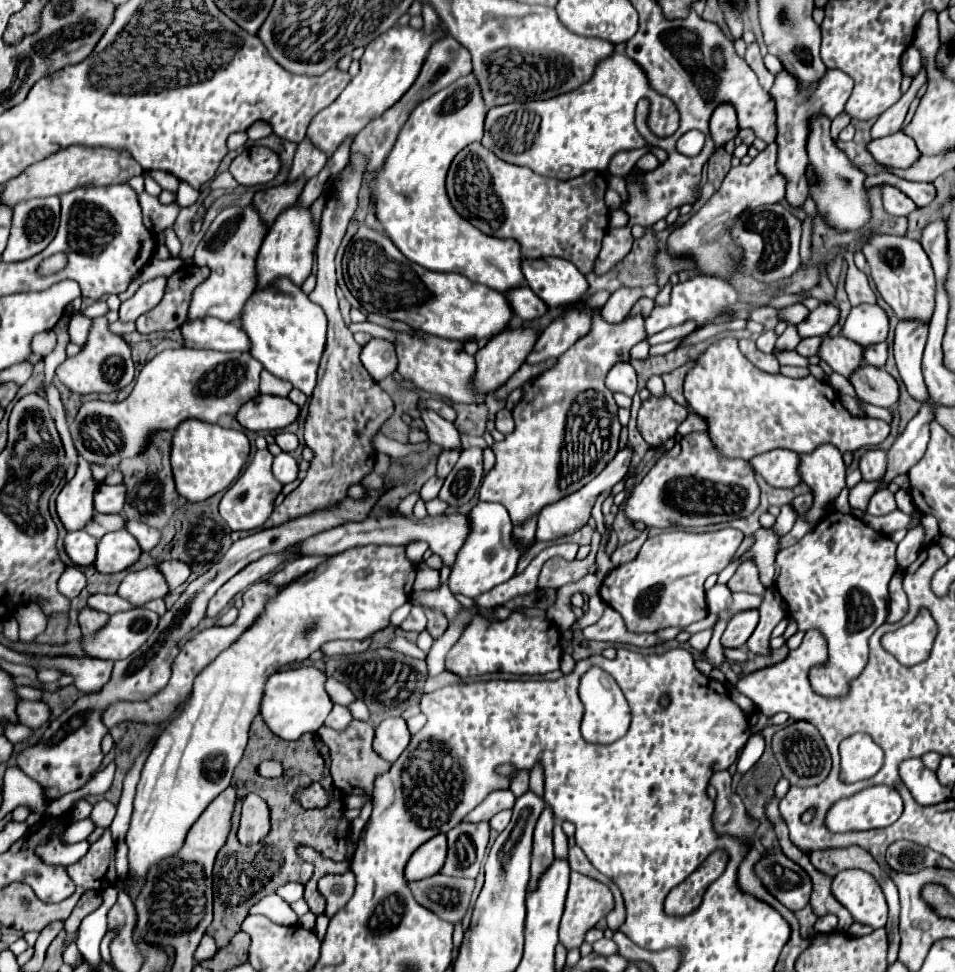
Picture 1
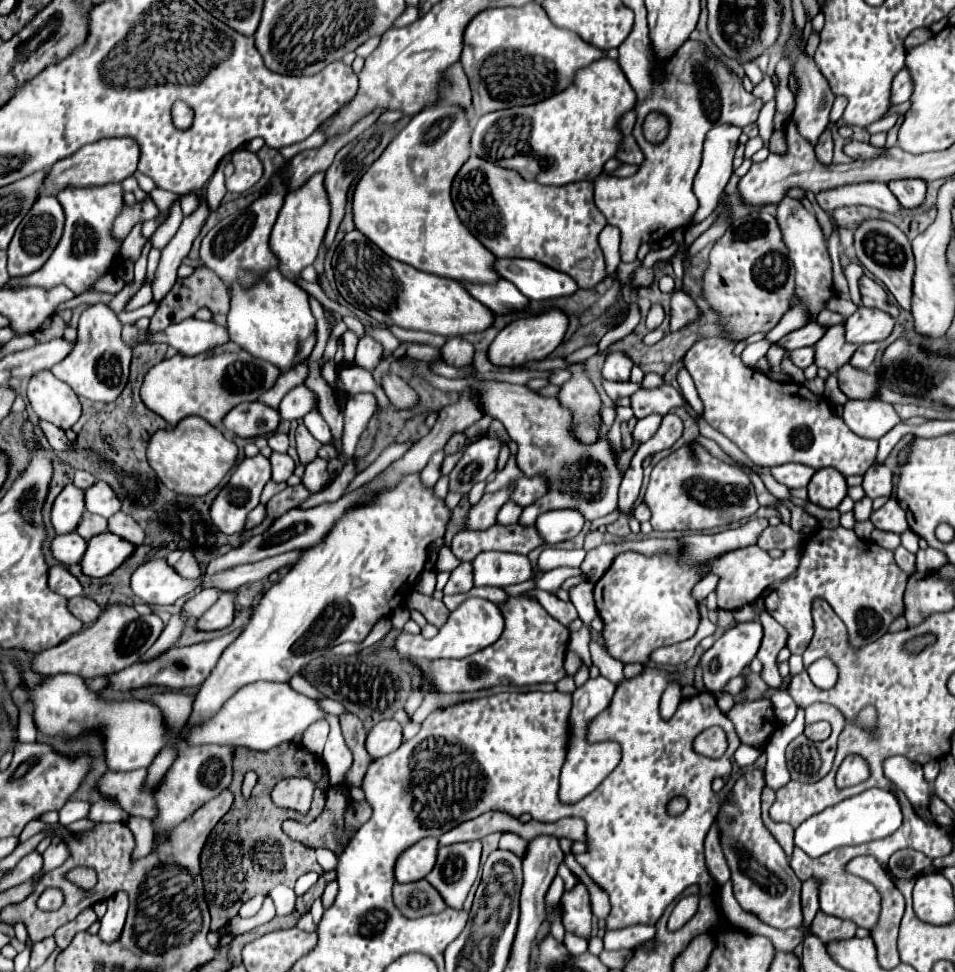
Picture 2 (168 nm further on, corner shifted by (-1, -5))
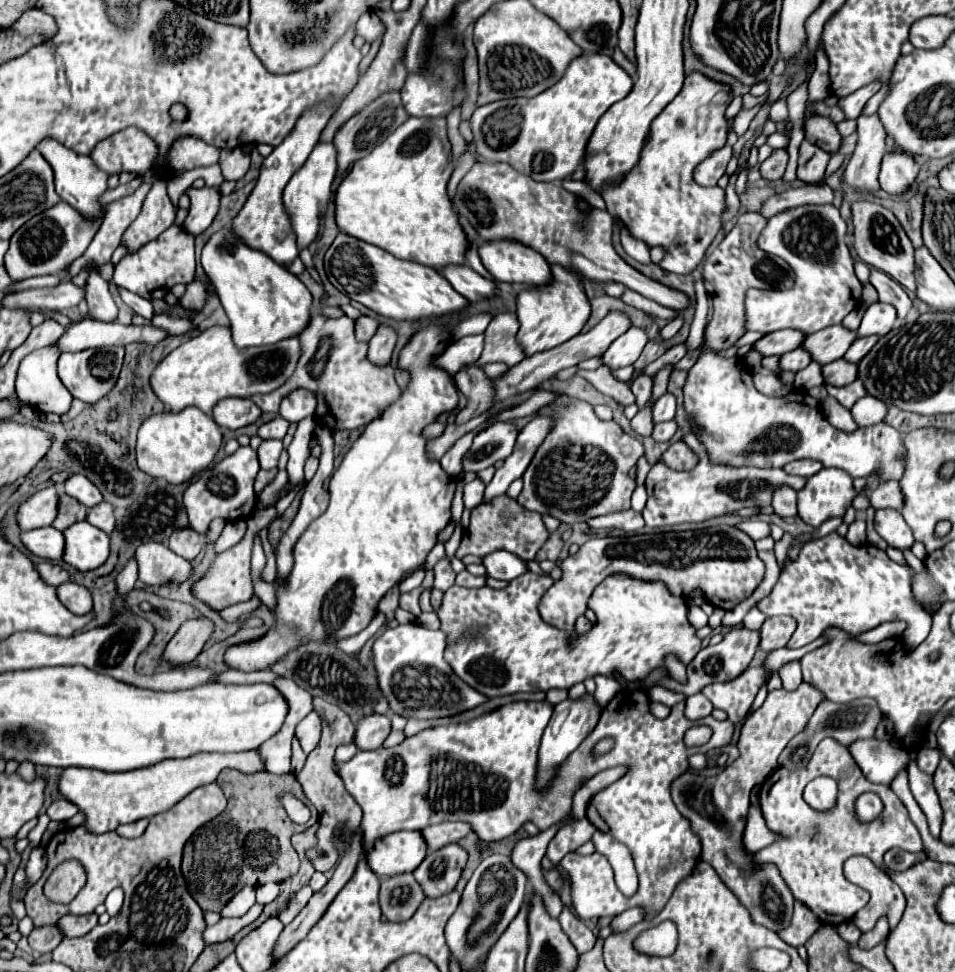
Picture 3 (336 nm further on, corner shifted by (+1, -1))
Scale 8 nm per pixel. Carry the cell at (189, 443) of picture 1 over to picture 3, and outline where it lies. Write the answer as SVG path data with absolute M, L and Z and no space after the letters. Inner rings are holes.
M189 407L189 409L183 409L179 413L163 411L163 413L147 417L143 421L143 425L139 427L139 433L137 433L137 467L151 477L161 477L171 485L179 485L179 483L189 481L199 471L203 471L213 461L221 443L223 443L223 435L221 435L217 423L213 421L211 415L201 413L201 409Z

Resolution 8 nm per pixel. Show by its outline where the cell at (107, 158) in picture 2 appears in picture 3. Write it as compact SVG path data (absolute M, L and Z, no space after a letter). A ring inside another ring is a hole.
M125 127L105 141L99 141L91 159L105 173L135 173L141 175L153 167L159 155L157 143L137 127Z

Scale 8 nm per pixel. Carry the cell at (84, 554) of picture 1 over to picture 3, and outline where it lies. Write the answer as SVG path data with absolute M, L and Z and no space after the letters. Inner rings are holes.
M41 527L33 531L21 533L21 543L25 549L29 549L33 555L43 559L61 559L61 553L65 549L65 539L61 537L61 531L53 527Z

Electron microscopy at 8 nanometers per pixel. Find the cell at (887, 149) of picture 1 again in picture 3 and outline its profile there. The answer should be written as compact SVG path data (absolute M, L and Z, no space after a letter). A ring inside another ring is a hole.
M813 113L811 117L805 117L805 139L827 153L837 151L841 143L841 135L835 123L829 117L823 117L817 113Z

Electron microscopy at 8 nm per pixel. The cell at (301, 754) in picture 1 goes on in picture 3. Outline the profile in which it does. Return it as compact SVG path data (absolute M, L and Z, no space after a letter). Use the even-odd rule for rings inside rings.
M225 769L225 773L217 777L217 785L223 789L225 797L229 797L227 809L199 827L185 843L181 873L199 907L219 913L245 885L281 883L295 875L299 869L299 857L291 847L291 835L303 831L305 827L295 825L287 817L283 805L279 805L283 791L291 791L295 797L303 795L293 775L273 777L267 771L243 775Z

